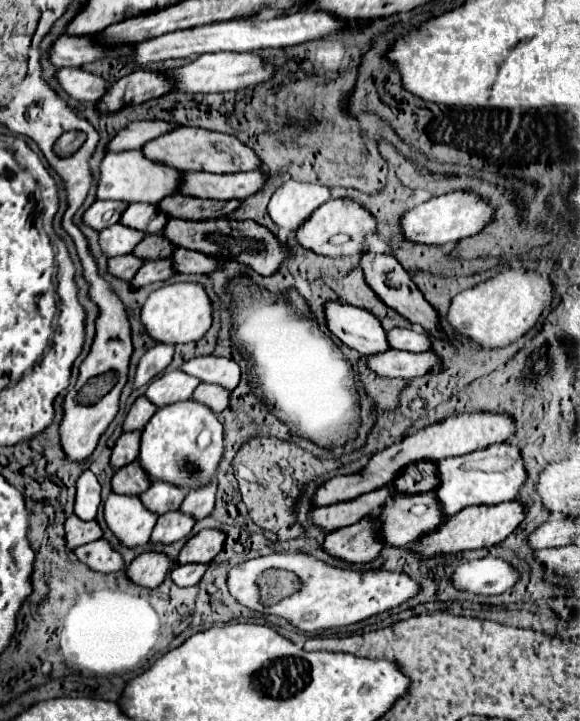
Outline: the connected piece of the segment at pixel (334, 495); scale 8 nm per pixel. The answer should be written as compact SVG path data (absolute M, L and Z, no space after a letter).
M461 414L461 416L453 416L449 420L443 420L441 424L433 424L429 428L421 428L421 432L415 432L413 436L407 436L405 440L395 442L393 446L385 448L383 452L377 452L371 456L371 460L367 462L367 466L351 476L335 476L329 478L327 482L323 482L317 492L311 498L311 504L315 508L319 506L331 506L331 504L339 504L339 502L347 502L347 500L355 500L361 494L367 494L375 488L381 486L389 486L389 480L393 480L393 476L397 476L397 472L401 472L401 468L417 462L417 460L443 460L449 456L463 456L465 452L473 452L477 448L485 448L489 444L501 444L505 442L509 436L513 436L513 432L517 430L517 422L511 416L497 416L497 414Z

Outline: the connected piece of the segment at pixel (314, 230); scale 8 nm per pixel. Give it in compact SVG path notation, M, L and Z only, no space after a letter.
M349 198L343 200L327 200L325 204L321 204L297 230L295 230L295 238L297 242L307 248L313 250L315 254L321 256L347 256L347 254L361 254L363 252L363 230L375 230L375 218L361 208L359 204L355 204Z

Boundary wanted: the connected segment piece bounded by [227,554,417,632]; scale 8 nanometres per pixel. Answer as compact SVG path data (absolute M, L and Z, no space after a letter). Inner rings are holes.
M269 554L261 558L253 558L233 566L227 574L227 588L235 600L241 598L241 604L255 610L255 602L259 602L259 588L257 576L261 576L267 568L281 568L289 570L299 578L301 588L293 594L283 598L281 602L265 608L265 614L281 616L295 628L303 632L315 632L325 628L341 628L347 624L361 622L369 616L375 616L383 610L389 610L417 594L417 584L399 572L383 572L383 570L341 570L327 566L321 560L315 560L309 554ZM245 600L245 602L243 602Z

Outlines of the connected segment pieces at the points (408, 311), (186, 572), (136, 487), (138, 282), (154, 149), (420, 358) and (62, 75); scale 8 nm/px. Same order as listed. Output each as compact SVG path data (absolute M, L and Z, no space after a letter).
M365 250L361 254L361 270L365 276L365 282L369 284L369 288L381 298L383 304L387 304L389 308L393 308L395 312L399 312L401 316L405 316L409 322L413 324L421 324L427 332L431 332L433 336L441 336L441 328L439 328L439 320L435 310L431 308L431 304L427 304L427 300L423 298L423 294L419 292L419 288L415 286L415 282L411 280L411 276L405 272L405 268L395 260L395 256L391 254L373 254L369 250Z
M177 564L177 568L173 568L171 572L171 580L177 586L195 586L201 580L201 572L205 572L205 564L187 564L181 566Z
M137 460L133 464L127 464L125 468L119 468L111 480L113 492L115 494L125 494L125 496L141 496L149 488L151 480L137 468Z
M153 260L153 262L143 262L143 266L135 272L131 286L133 288L143 288L147 284L159 282L159 280L169 280L173 276L173 266L171 260Z
M175 128L173 132L165 132L141 148L143 156L151 162L175 168L175 170L201 170L213 174L229 174L229 172L247 172L259 166L259 160L251 148L245 148L237 138L229 134L217 134L203 128Z
M387 350L379 354L367 356L367 366L377 376L385 378L415 378L423 376L431 370L437 370L437 356L433 352L401 352L401 350Z
M61 68L55 72L55 78L67 96L79 102L97 102L97 98L101 98L109 88L107 80L81 68Z

